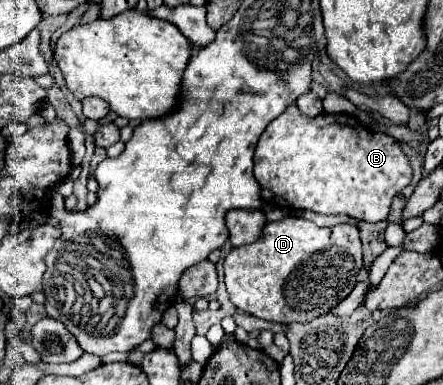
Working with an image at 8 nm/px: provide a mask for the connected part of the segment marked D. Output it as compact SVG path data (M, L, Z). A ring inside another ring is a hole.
M287 217L267 223L259 241L229 251L225 257L225 287L229 291L231 303L253 317L285 325L295 321L303 323L313 321L337 307L337 303L341 303L353 291L361 269L361 239L357 227L345 223L323 229L303 217Z

